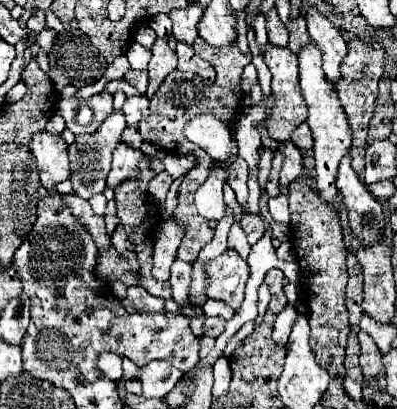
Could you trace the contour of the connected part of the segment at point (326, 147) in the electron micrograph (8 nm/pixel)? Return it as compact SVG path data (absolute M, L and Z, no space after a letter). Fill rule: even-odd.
M314 41L304 45L298 53L298 63L300 63L300 89L302 97L308 107L308 119L306 123L312 129L312 139L314 139L314 159L316 159L316 187L320 191L320 197L332 203L336 209L340 209L338 199L338 187L336 187L336 171L340 165L340 159L350 153L350 127L346 123L346 113L340 105L340 99L334 91L334 87L328 85L328 79L322 71L322 53Z

